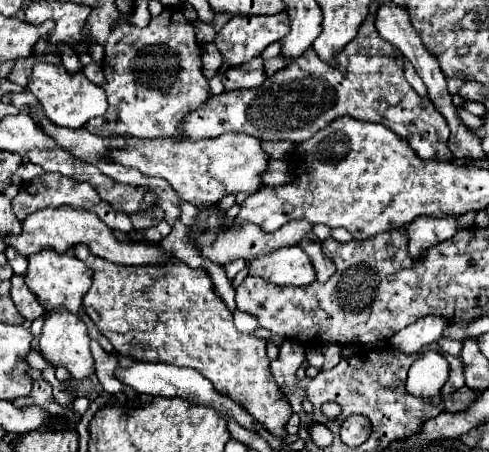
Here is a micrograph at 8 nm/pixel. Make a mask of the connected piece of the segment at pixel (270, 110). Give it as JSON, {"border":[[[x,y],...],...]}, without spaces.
{"border":[[[368,17],[362,23],[354,41],[350,41],[346,45],[346,49],[342,49],[342,53],[334,55],[336,67],[324,63],[310,47],[302,57],[294,59],[288,67],[270,75],[260,87],[236,89],[236,91],[230,91],[230,93],[224,91],[220,95],[214,95],[204,107],[186,115],[184,129],[182,129],[180,135],[192,137],[192,139],[200,139],[200,137],[206,139],[206,137],[218,137],[222,133],[246,133],[246,135],[258,137],[262,141],[284,141],[284,139],[288,139],[292,143],[302,143],[306,139],[310,139],[318,129],[326,127],[330,121],[334,121],[342,115],[350,115],[358,121],[372,121],[372,123],[380,123],[380,125],[388,127],[390,131],[394,131],[396,135],[406,139],[420,159],[448,161],[448,159],[454,157],[448,149],[450,127],[448,127],[446,119],[442,117],[442,113],[438,113],[438,109],[434,109],[434,105],[430,105],[430,99],[420,97],[410,87],[410,83],[404,77],[402,59],[404,59],[402,53],[378,35],[378,31],[374,27],[374,17]]]}

